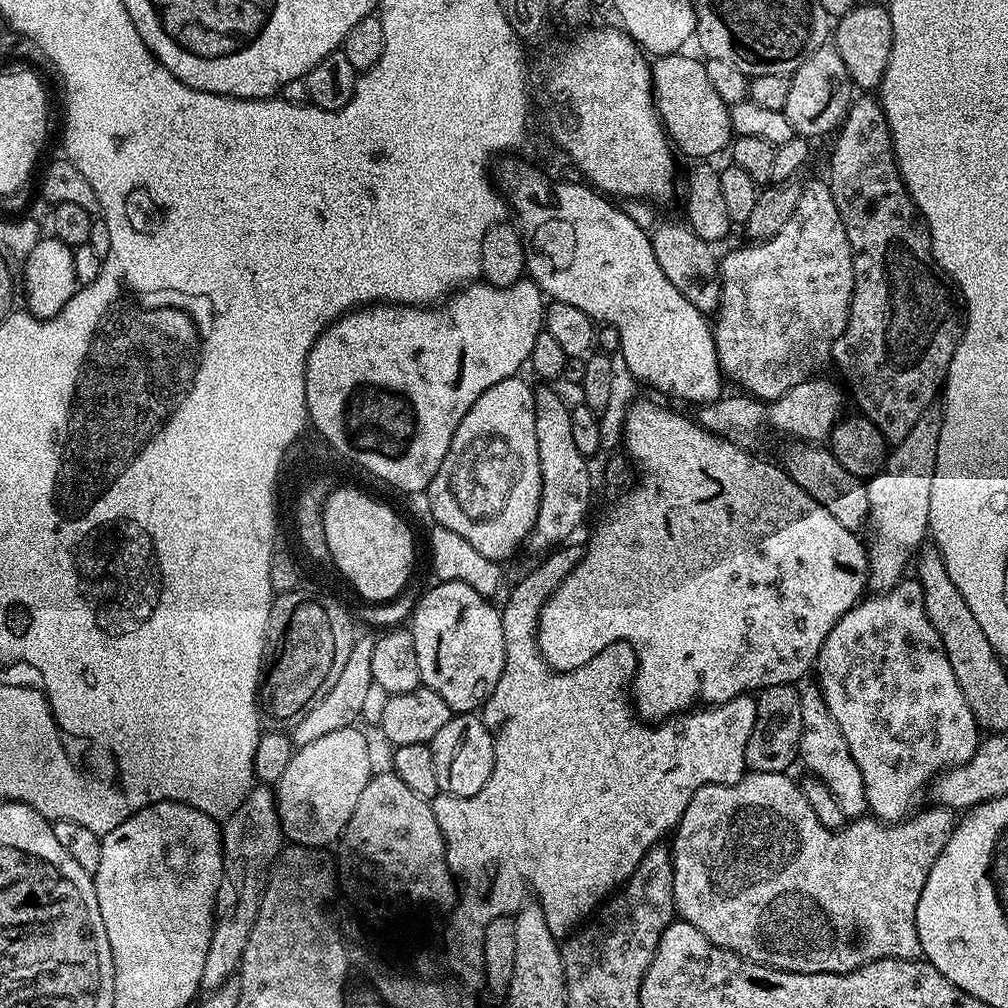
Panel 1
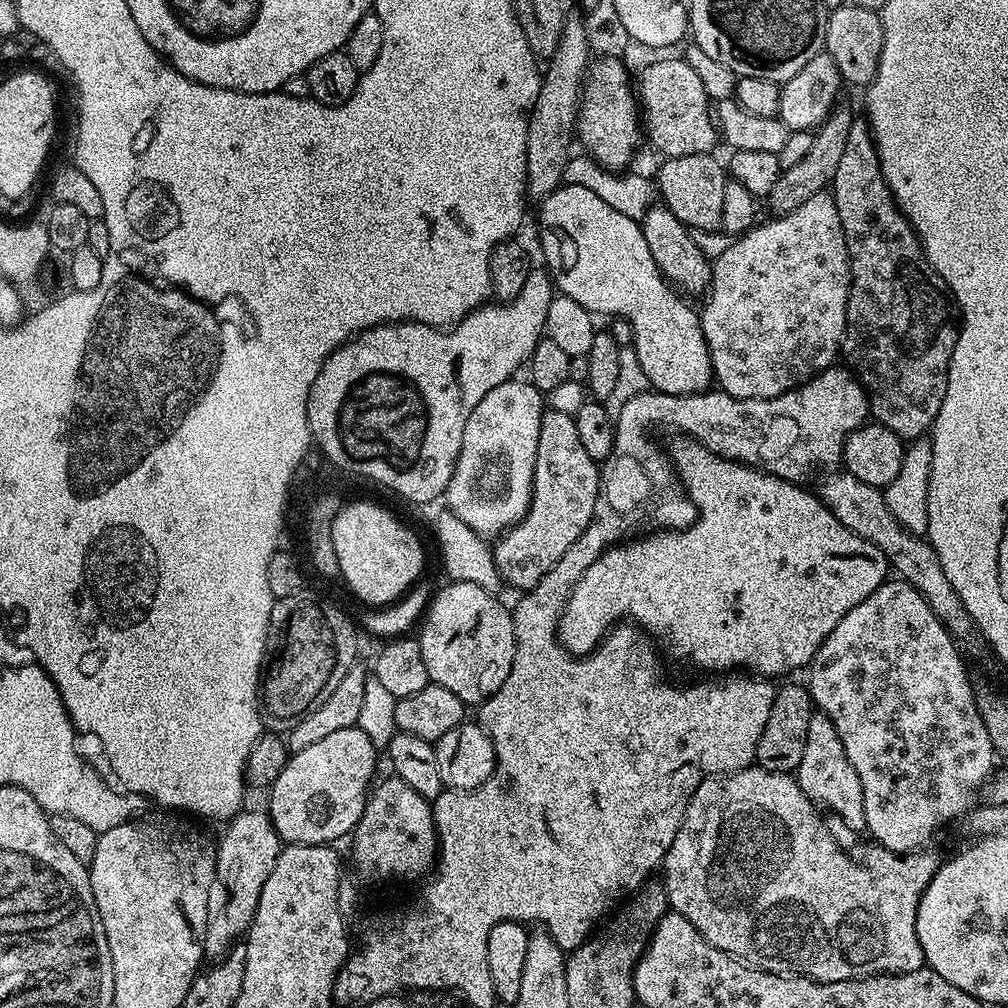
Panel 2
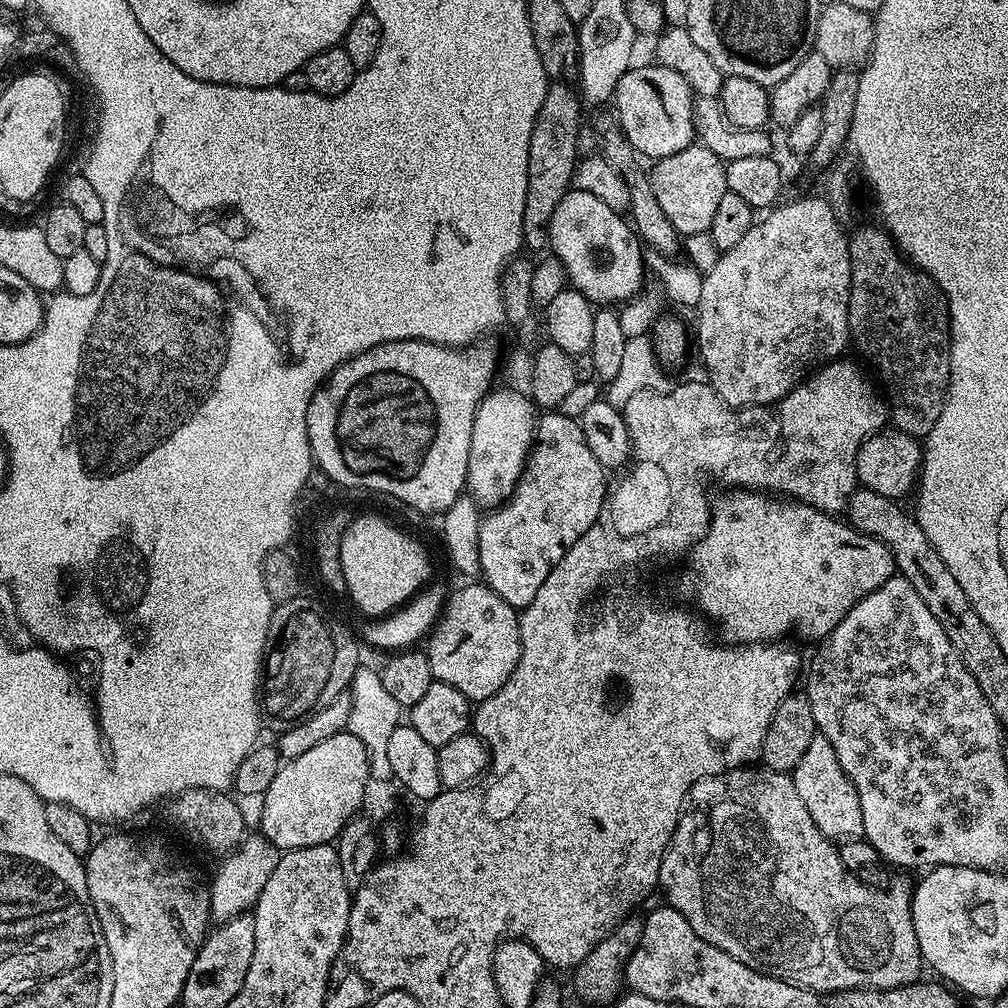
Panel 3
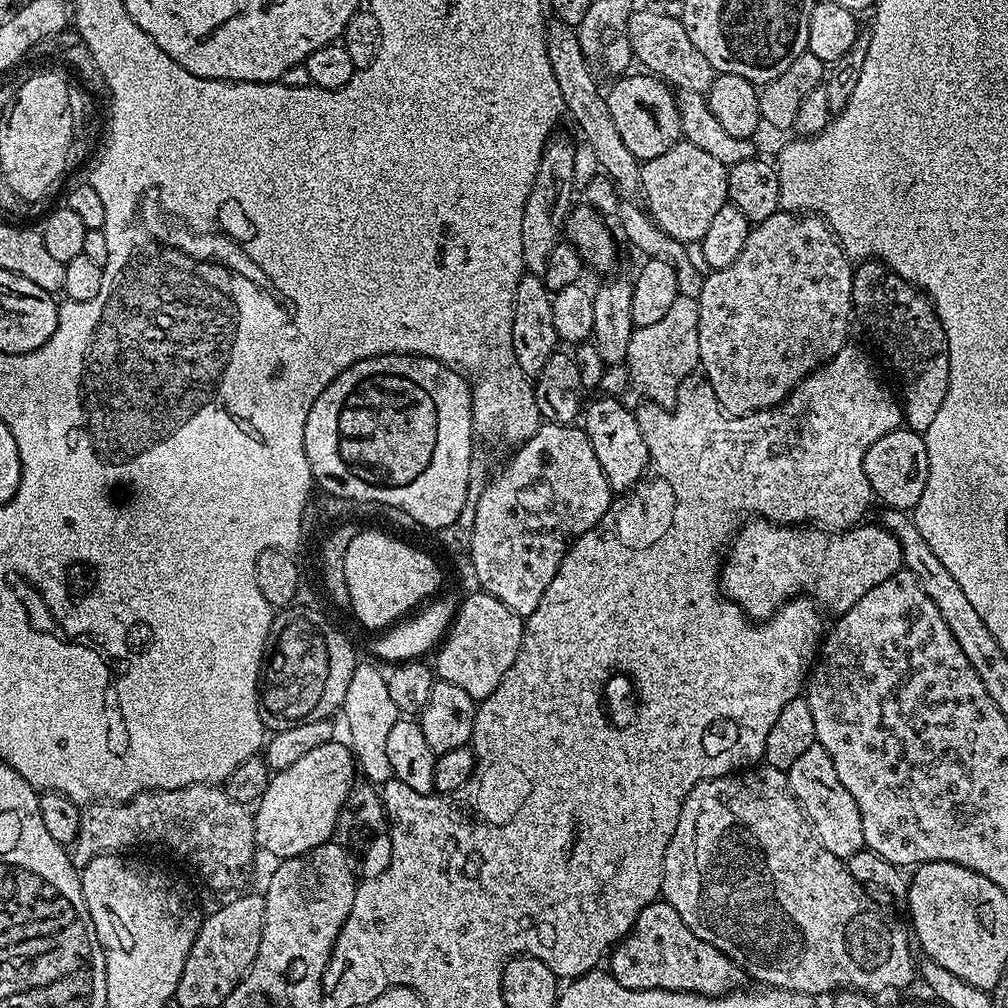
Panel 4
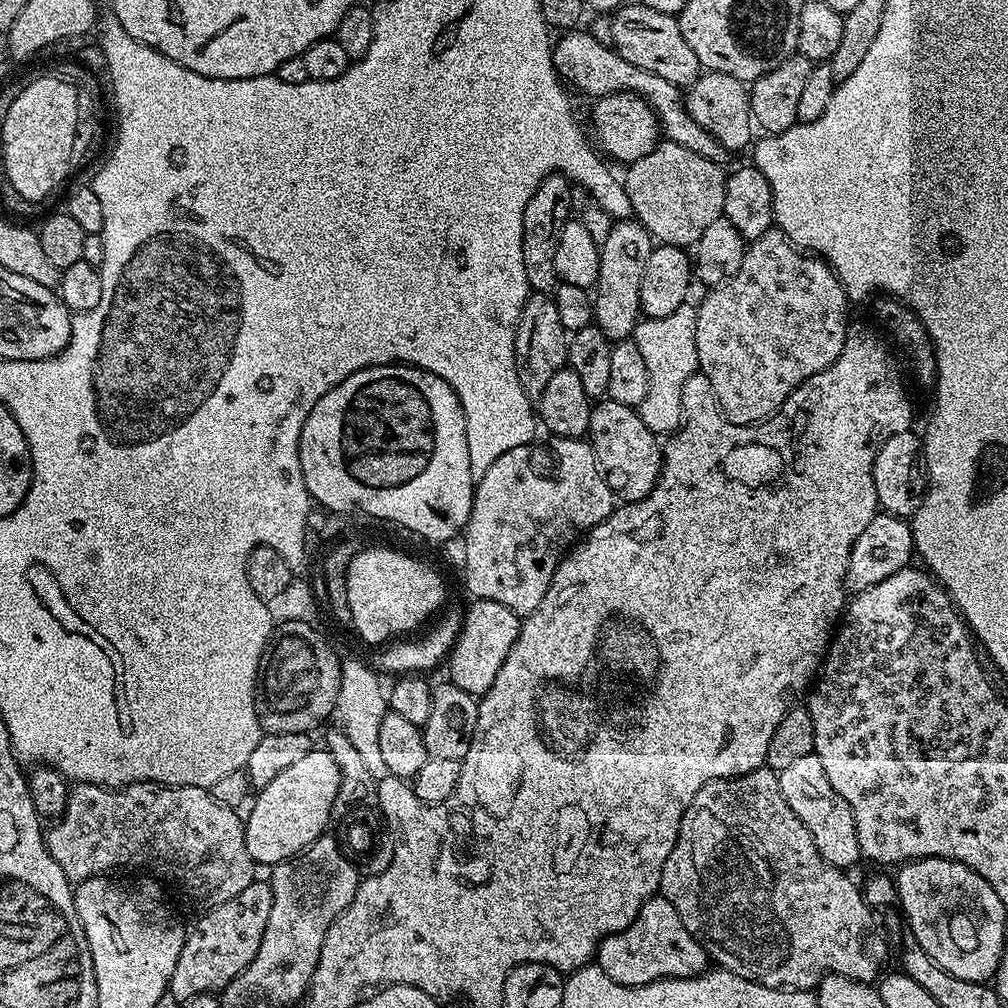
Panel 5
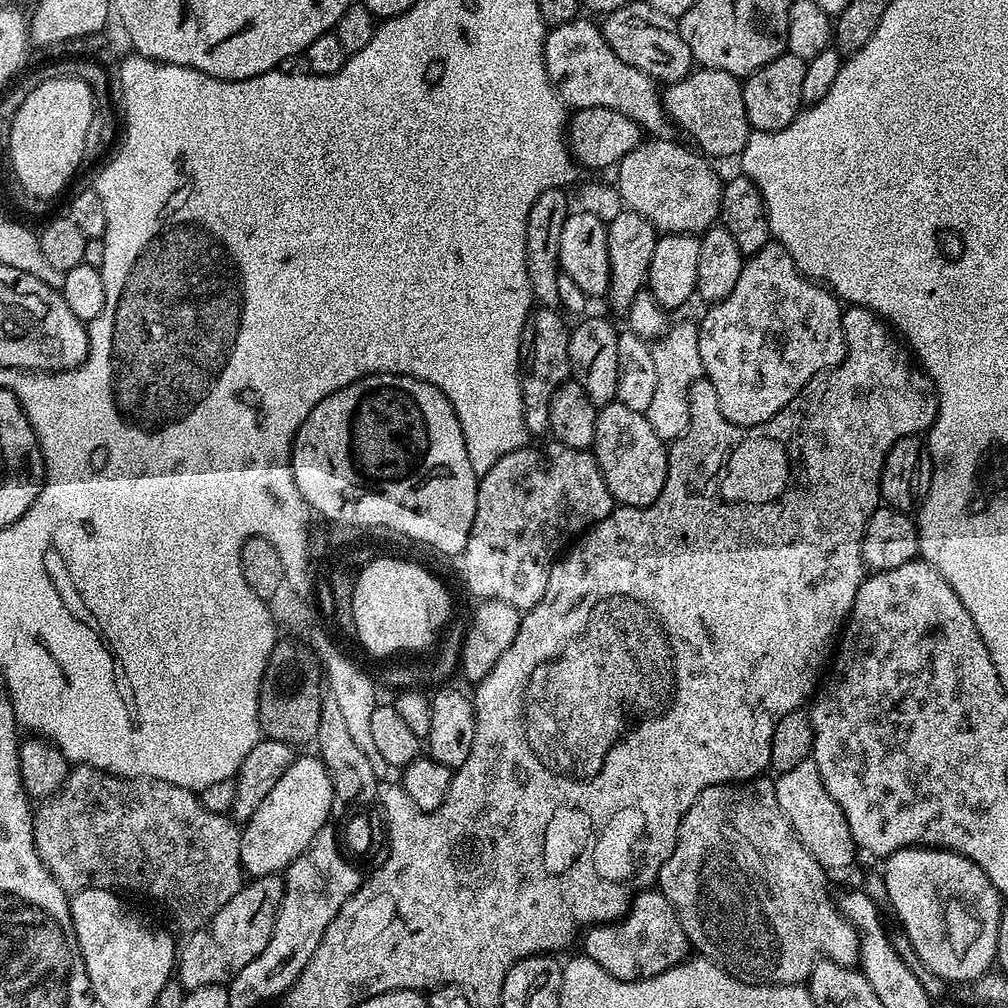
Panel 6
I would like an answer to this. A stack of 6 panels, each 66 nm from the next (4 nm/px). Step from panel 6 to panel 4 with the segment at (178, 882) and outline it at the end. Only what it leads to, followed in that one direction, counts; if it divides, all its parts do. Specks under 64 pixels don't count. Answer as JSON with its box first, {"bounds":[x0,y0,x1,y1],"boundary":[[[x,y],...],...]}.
{"bounds":[70,784,257,891],"boundary":[[[191,784],[170,790],[139,792],[134,798],[119,802],[93,802],[81,811],[76,841],[70,846],[73,864],[89,864],[95,856],[105,852],[117,854],[128,850],[131,844],[157,844],[165,848],[176,860],[181,860],[202,883],[214,891],[232,888],[240,875],[252,864],[252,855],[257,855],[254,816],[245,805],[227,796],[223,787],[214,784]]]}

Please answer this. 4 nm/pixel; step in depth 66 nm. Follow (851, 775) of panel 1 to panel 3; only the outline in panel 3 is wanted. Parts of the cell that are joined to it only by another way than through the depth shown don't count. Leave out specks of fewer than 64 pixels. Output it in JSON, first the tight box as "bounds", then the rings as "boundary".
{"bounds":[790,734,863,842],"boundary":[[[817,734],[812,739],[810,746],[806,746],[806,754],[802,754],[798,766],[792,769],[790,775],[794,782],[794,790],[798,790],[798,798],[802,798],[806,810],[810,810],[810,818],[814,818],[814,826],[818,826],[818,830],[822,830],[822,834],[828,840],[847,842],[863,837],[862,802],[858,802],[858,790],[854,790],[852,779],[846,774],[846,770],[842,770],[838,762],[838,754],[834,754],[834,746],[830,746],[825,736]]]}

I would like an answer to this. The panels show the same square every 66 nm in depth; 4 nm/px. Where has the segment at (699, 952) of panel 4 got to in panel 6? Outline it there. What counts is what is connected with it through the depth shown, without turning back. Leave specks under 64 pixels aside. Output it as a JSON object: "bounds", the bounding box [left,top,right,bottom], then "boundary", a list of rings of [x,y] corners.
{"bounds":[582,890,690,980],"boundary":[[[659,890],[637,892],[622,919],[610,924],[591,925],[583,933],[582,944],[583,940],[583,955],[598,962],[598,966],[602,966],[602,970],[606,970],[606,974],[615,980],[654,978],[676,964],[683,964],[690,952],[682,922],[678,922],[674,906],[670,906],[664,893]]]}

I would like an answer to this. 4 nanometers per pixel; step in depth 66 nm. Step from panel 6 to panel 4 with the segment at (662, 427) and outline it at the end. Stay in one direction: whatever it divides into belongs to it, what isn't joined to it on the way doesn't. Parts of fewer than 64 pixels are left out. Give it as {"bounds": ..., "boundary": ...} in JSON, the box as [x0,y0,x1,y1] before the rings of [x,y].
{"bounds":[625,296,700,408],"boundary":[[[676,296],[670,311],[651,326],[633,329],[627,346],[625,366],[629,383],[645,392],[651,403],[670,408],[677,400],[678,386],[686,377],[693,375],[700,363],[698,354],[698,298]]]}

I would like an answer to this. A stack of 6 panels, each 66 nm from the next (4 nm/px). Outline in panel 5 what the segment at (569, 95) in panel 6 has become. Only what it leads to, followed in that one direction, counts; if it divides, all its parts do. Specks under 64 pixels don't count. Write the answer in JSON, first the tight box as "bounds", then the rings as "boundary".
{"bounds":[552,30,729,165],"boundary":[[[568,30],[563,33],[561,40],[555,41],[552,50],[552,61],[557,73],[569,85],[573,84],[580,92],[585,92],[591,98],[609,96],[615,92],[634,92],[656,111],[660,122],[660,131],[664,140],[674,142],[678,146],[686,146],[686,150],[694,150],[694,154],[702,154],[702,158],[713,160],[715,164],[727,165],[729,149],[703,129],[686,107],[685,93],[676,84],[666,82],[666,78],[658,78],[658,74],[650,74],[646,70],[636,68],[626,58],[618,55],[615,48],[605,41],[599,40],[591,31]]]}

